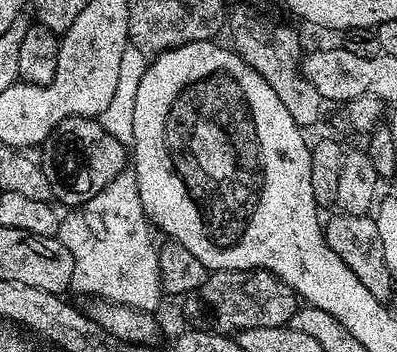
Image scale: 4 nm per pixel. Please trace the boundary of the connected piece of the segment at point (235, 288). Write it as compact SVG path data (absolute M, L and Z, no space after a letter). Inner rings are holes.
M221 269L211 274L211 289L212 322L210 322L210 328L214 333L235 335L254 327L282 327L291 322L298 308L298 298L295 291L265 269Z

